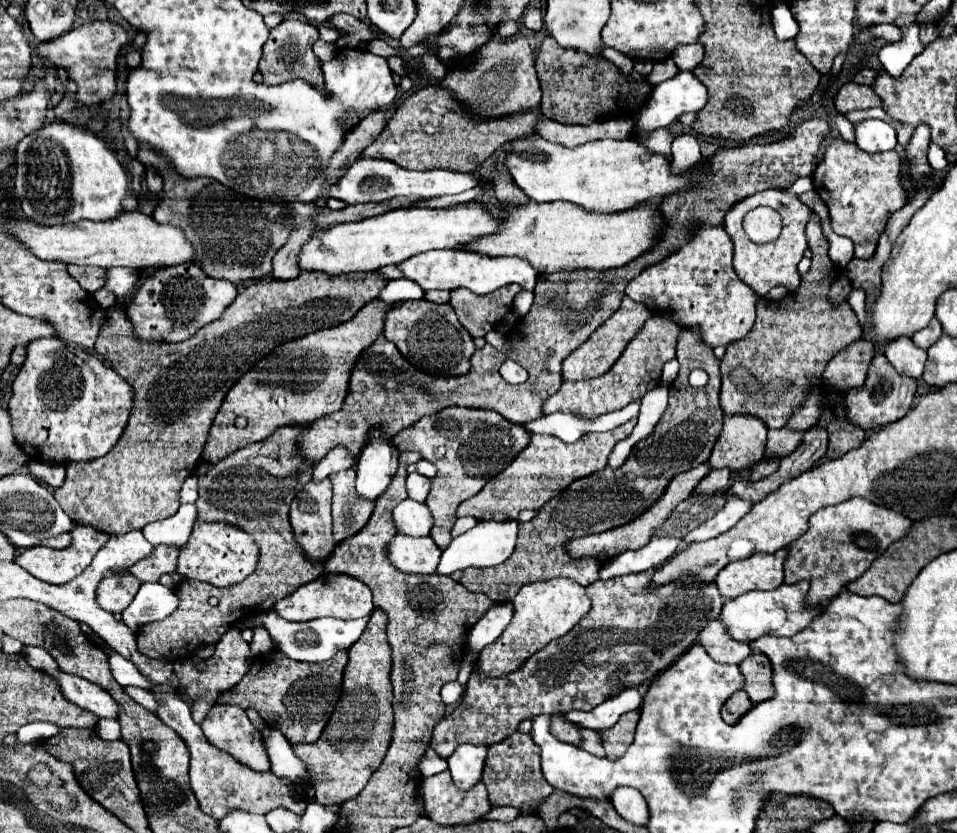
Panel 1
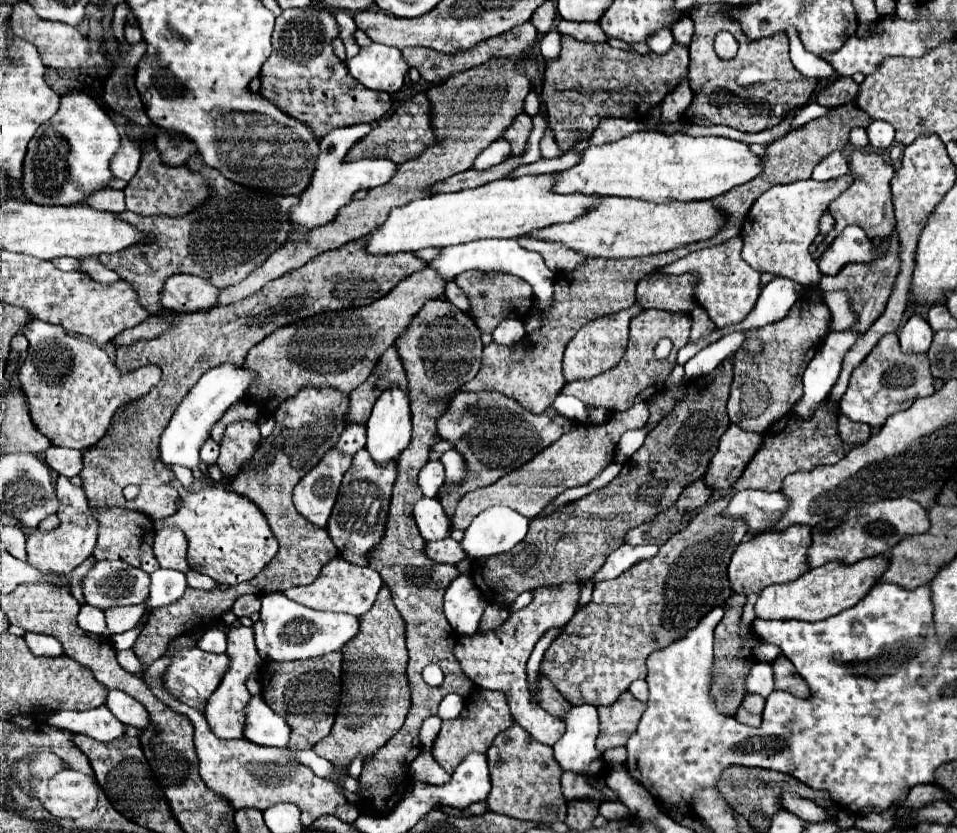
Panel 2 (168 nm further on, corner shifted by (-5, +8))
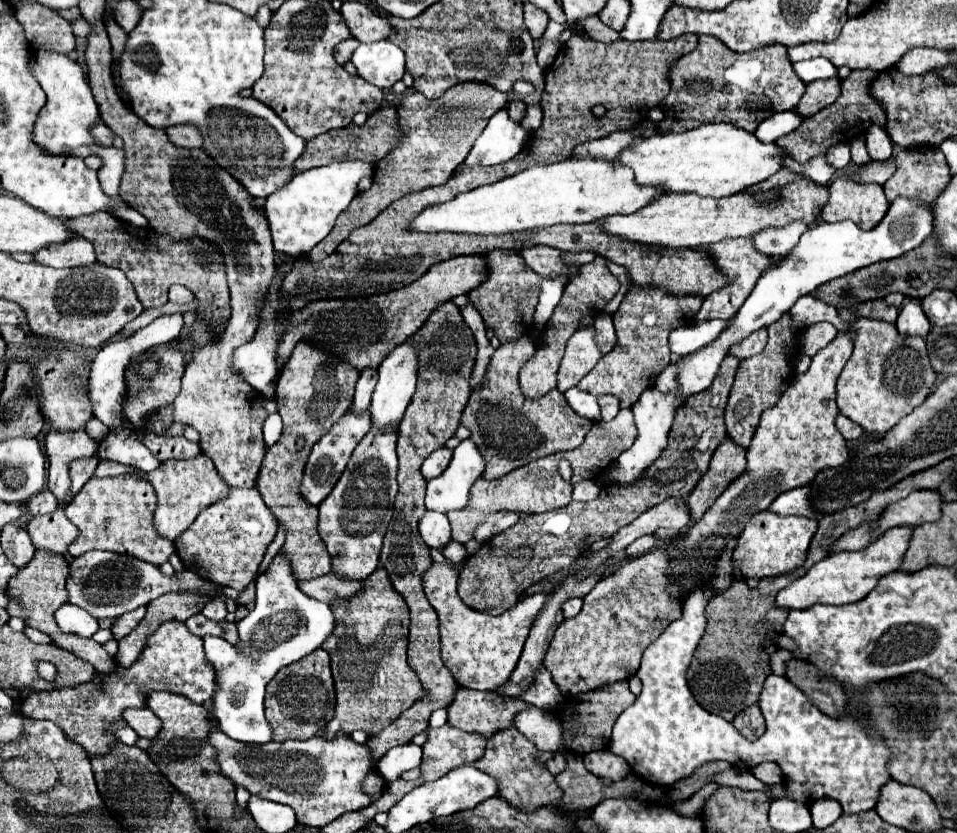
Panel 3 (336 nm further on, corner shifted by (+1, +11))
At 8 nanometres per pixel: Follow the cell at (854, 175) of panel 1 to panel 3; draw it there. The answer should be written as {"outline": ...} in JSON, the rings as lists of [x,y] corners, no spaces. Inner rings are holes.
{"outline":[[[833,182],[829,186],[829,204],[823,208],[825,222],[853,220],[863,230],[875,228],[887,214],[889,202],[879,184]]]}

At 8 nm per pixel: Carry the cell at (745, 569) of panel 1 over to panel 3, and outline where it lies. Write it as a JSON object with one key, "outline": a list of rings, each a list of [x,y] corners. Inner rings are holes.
{"outline":[[[763,510],[747,522],[743,536],[739,536],[737,548],[733,552],[733,570],[737,580],[747,578],[767,578],[779,576],[783,572],[795,570],[805,562],[809,542],[817,532],[817,520],[803,516],[775,516],[775,512]]]}

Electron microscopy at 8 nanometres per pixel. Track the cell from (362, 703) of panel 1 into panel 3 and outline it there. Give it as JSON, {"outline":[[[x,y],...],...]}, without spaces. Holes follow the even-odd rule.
{"outline":[[[377,568],[359,590],[359,596],[351,600],[333,600],[331,610],[335,616],[335,632],[321,644],[323,650],[331,656],[333,680],[337,688],[337,708],[335,718],[327,724],[325,736],[331,740],[337,732],[351,734],[353,730],[365,730],[369,736],[379,734],[391,722],[395,722],[405,710],[411,708],[417,700],[425,696],[417,674],[407,664],[407,636],[409,636],[409,608],[399,592],[393,590],[391,578],[385,568]]]}

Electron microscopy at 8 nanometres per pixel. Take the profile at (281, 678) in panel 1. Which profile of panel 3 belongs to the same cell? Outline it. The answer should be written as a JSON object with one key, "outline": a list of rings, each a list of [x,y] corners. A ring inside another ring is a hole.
{"outline":[[[323,648],[311,652],[311,656],[297,660],[295,664],[281,668],[267,684],[265,716],[273,728],[273,740],[307,740],[321,734],[331,722],[335,712],[335,686],[331,678],[329,654]]]}

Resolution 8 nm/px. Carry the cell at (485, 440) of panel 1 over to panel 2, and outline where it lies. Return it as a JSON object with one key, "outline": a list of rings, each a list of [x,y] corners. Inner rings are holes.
{"outline":[[[497,391],[457,393],[449,401],[445,413],[437,419],[437,435],[445,441],[451,441],[453,449],[461,451],[461,457],[467,463],[467,477],[451,491],[439,491],[439,501],[447,519],[453,517],[457,503],[467,491],[475,491],[477,487],[495,483],[499,477],[527,463],[531,457],[555,443],[573,427],[573,421],[557,415],[553,409],[547,409],[541,415],[533,415],[519,403]]]}

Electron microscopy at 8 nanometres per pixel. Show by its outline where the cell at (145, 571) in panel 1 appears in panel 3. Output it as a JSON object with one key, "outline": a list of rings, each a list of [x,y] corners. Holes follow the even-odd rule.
{"outline":[[[203,454],[187,460],[165,460],[159,468],[147,472],[145,476],[153,484],[159,498],[155,510],[155,528],[169,540],[179,538],[179,534],[191,526],[191,522],[203,508],[215,504],[215,500],[227,496],[231,490],[231,486],[219,476],[219,472],[215,472],[213,460]]]}

